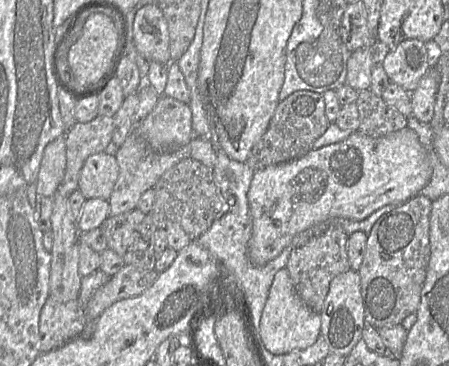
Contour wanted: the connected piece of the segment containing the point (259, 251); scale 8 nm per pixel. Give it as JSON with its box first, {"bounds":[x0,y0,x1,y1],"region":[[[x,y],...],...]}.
{"bounds":[247,126,432,266],"region":[[[408,126],[379,138],[353,131],[341,142],[310,149],[300,158],[256,171],[247,193],[252,220],[248,257],[252,264],[263,266],[276,258],[297,234],[313,226],[339,219],[364,220],[385,205],[403,204],[429,183],[432,171],[431,153]]]}

